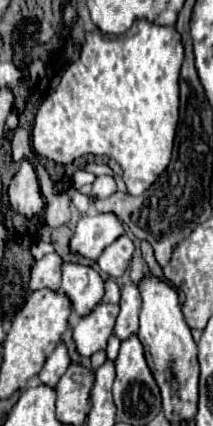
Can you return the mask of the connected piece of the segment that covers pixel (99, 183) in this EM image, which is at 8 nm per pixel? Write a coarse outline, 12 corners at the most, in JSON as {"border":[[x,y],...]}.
{"border":[[113,177],[95,179],[90,195],[109,197],[117,191]]}

